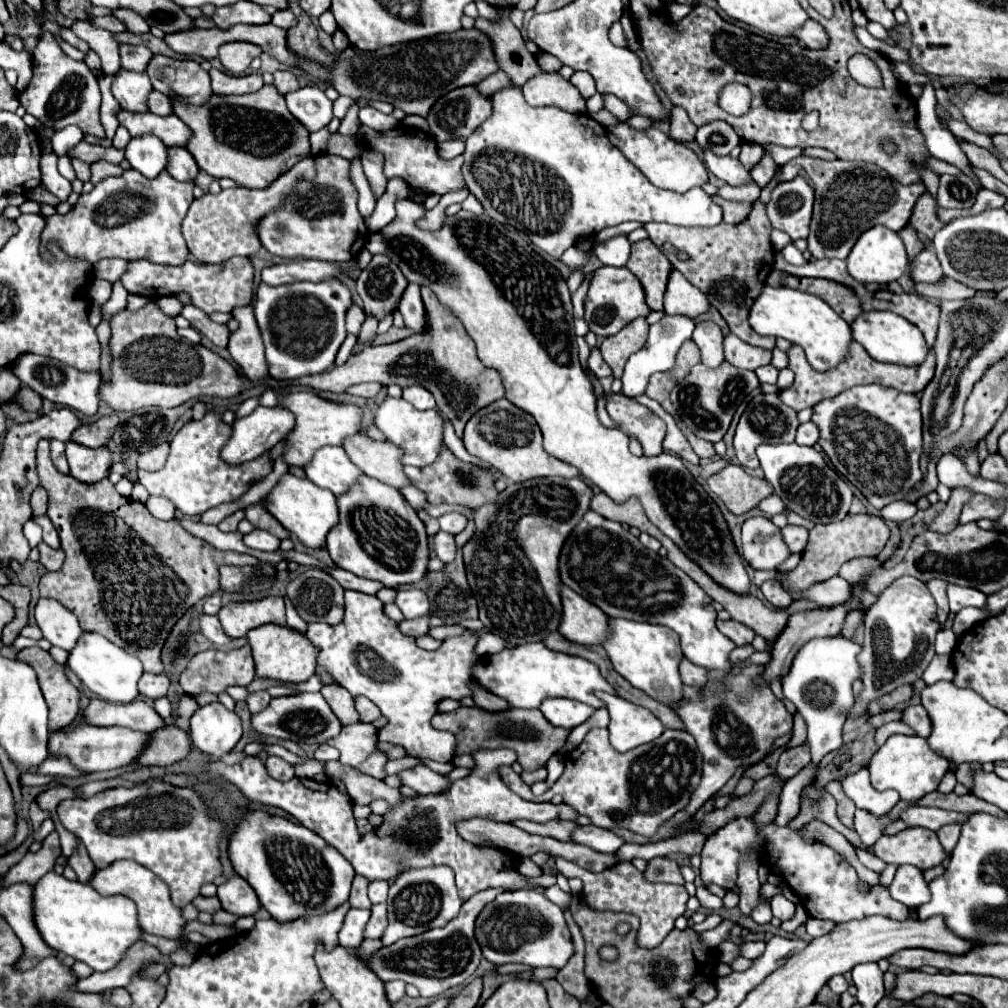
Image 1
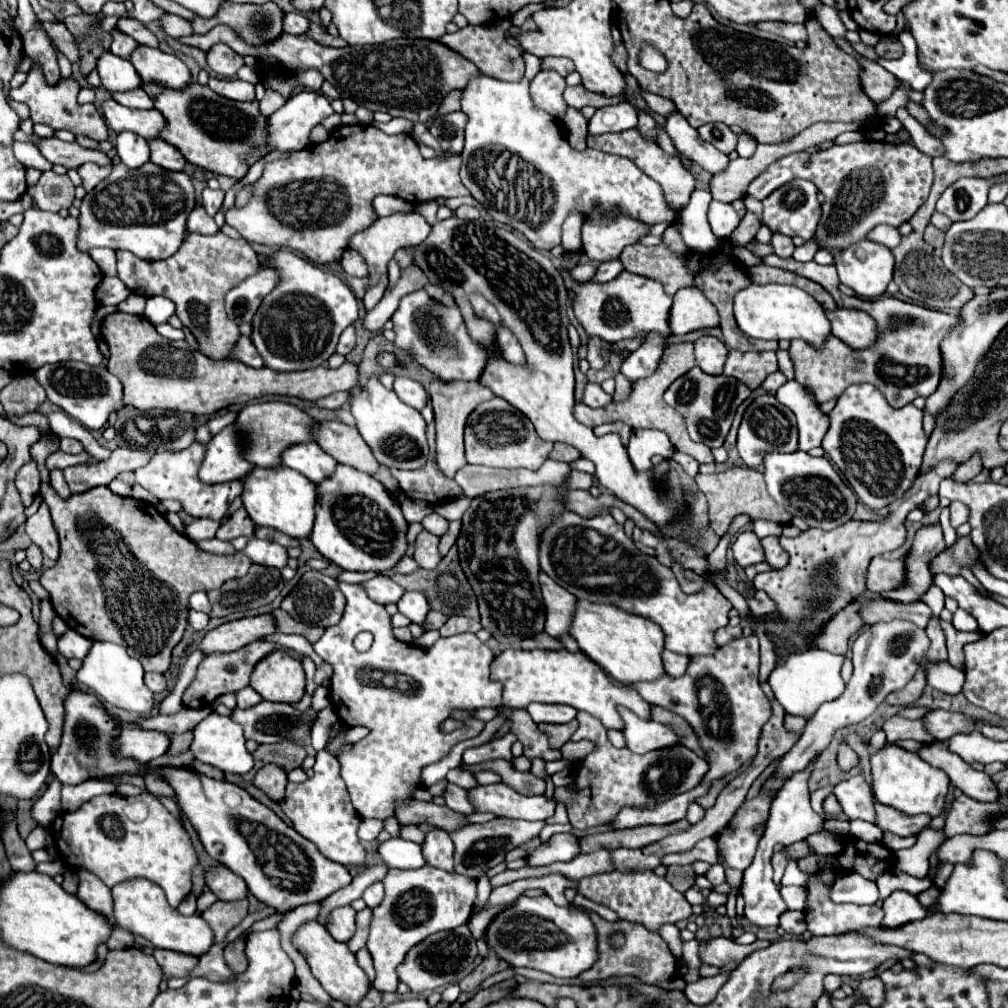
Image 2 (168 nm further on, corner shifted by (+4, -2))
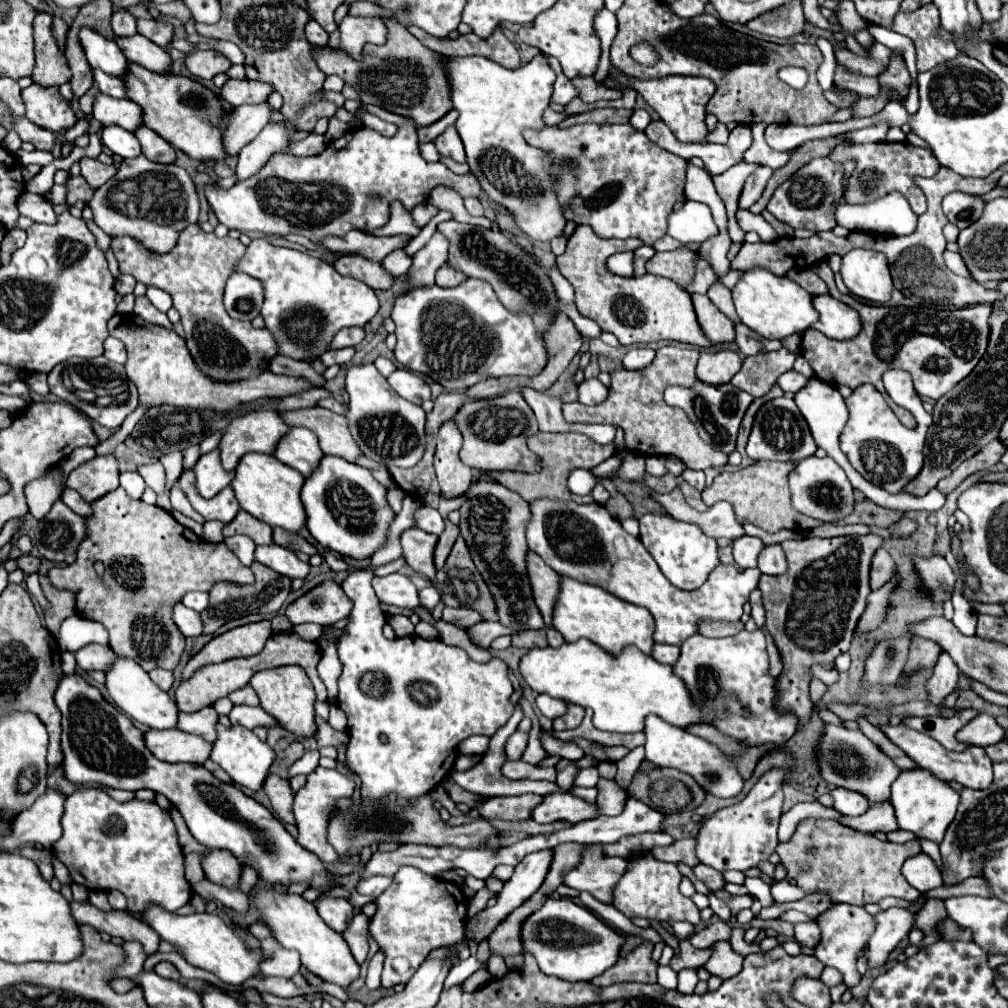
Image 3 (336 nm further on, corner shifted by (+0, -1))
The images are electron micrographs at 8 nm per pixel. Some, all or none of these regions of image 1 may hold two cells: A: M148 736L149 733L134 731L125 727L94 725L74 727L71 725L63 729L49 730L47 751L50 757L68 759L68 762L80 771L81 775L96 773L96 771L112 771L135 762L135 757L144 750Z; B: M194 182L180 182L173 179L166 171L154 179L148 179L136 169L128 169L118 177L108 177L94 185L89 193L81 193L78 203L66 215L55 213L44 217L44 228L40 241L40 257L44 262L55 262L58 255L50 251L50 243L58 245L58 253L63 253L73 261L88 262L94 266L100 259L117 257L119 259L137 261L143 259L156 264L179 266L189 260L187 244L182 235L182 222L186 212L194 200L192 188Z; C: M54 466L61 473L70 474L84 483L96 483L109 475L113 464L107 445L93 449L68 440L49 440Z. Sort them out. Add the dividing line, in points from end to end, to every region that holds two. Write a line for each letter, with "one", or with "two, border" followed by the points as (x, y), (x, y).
A: one
B: one
C: two, border (65, 442), (64, 453), (69, 473)

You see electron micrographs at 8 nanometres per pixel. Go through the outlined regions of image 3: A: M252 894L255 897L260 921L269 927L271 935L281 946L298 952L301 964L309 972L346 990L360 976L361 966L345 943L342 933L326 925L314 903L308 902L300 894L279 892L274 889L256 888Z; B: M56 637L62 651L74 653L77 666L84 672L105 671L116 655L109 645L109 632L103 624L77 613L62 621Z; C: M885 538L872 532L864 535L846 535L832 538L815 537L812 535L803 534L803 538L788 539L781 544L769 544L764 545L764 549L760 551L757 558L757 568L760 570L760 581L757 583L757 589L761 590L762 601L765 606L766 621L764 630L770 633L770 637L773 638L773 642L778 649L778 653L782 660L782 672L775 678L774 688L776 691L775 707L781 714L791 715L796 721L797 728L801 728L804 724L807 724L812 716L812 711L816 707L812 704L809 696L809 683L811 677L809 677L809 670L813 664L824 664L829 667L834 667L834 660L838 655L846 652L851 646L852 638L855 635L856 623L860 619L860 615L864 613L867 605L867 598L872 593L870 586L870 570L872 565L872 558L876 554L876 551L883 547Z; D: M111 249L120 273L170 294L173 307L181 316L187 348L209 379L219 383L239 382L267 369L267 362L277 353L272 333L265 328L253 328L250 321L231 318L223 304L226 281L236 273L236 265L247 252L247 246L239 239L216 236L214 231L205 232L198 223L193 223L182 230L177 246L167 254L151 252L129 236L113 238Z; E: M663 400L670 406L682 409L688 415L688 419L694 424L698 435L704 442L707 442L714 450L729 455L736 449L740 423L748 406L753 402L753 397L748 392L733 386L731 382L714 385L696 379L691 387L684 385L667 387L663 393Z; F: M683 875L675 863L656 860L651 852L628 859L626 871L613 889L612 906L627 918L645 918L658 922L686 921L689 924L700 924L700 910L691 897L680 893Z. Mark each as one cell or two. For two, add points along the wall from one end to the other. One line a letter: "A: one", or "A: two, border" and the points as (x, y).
A: one
B: two, border (108, 645), (90, 642), (80, 647), (74, 653)
C: two, border (781, 544), (782, 551), (787, 560), (787, 569), (784, 573), (778, 575), (761, 574)
D: one
E: one
F: one

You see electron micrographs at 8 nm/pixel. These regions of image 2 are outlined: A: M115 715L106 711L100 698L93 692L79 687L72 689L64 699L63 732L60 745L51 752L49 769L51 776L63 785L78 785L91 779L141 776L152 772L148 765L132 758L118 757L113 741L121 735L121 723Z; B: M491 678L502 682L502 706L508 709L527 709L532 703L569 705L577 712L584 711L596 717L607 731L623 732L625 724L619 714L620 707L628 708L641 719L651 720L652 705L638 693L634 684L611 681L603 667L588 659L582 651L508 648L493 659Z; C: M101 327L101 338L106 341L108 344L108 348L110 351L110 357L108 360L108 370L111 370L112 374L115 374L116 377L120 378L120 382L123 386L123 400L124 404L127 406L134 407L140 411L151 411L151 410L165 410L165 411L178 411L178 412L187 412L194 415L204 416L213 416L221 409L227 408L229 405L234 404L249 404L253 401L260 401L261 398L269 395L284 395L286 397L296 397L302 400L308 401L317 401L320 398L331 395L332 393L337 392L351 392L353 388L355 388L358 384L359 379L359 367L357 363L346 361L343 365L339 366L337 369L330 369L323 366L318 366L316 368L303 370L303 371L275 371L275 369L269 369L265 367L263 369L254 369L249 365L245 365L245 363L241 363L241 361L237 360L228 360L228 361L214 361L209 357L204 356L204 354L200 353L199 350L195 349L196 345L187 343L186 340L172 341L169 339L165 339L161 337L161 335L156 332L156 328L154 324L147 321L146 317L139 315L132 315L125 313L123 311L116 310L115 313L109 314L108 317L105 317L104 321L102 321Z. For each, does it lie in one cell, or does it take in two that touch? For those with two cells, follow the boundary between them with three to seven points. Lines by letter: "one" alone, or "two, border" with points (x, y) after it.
A: one
B: one
C: one

